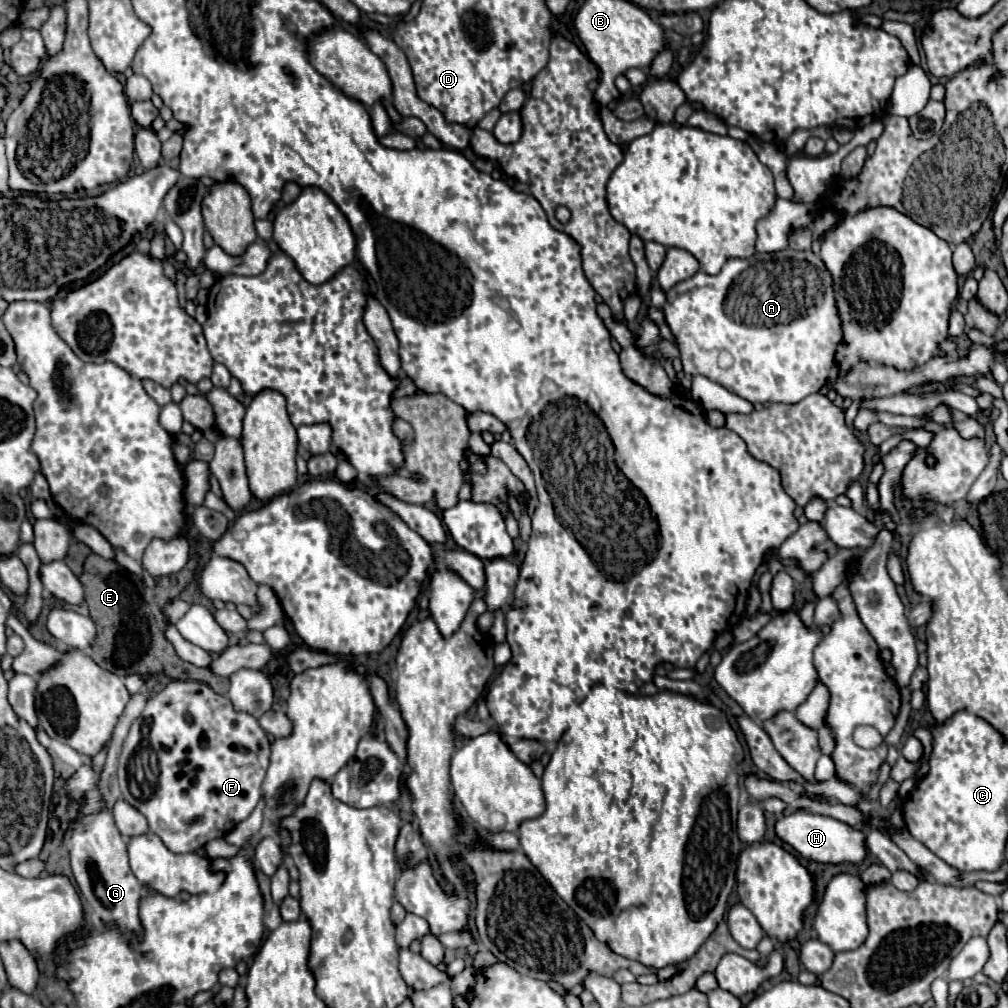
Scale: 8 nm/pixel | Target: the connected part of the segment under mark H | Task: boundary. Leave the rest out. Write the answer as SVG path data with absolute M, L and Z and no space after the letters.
M796 811L792 815L786 815L776 821L776 835L808 861L860 863L866 857L862 833L842 821L834 821L832 817L824 817L824 815L814 815L814 813L806 813L806 811Z

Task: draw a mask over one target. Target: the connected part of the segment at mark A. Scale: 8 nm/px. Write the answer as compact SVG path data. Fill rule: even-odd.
M788 247L784 251L776 251L776 253L754 253L748 259L730 259L730 261L726 261L726 265L722 267L722 271L718 275L708 275L700 269L690 279L680 281L680 283L676 283L674 287L670 287L666 291L666 303L664 303L662 311L664 311L666 323L668 323L674 339L676 339L684 373L692 375L692 377L704 375L710 381L720 383L722 387L730 389L732 393L740 395L742 399L746 399L750 403L786 403L786 405L792 405L792 403L798 403L798 401L802 401L804 397L808 397L812 393L818 393L826 385L830 375L834 373L834 369L836 369L836 349L838 349L838 345L844 343L842 341L842 335L844 335L842 319L840 319L840 313L838 313L838 307L836 307L834 283L832 283L830 271L826 269L824 261L816 253L812 253L812 251L794 251L792 247ZM726 353L730 355L730 363L722 365L722 355L726 355Z

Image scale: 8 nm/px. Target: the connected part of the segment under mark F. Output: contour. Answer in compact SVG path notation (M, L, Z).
M170 681L166 685L166 689L154 693L150 697L150 701L146 703L142 715L132 723L128 737L124 739L122 745L122 753L120 753L120 765L118 765L118 783L120 783L120 791L122 797L136 807L146 819L148 819L148 827L154 835L158 835L162 839L162 843L172 851L172 853L192 853L192 851L200 851L208 841L212 839L220 839L226 833L232 831L232 827L236 827L240 821L244 821L256 807L258 799L260 799L260 791L262 791L262 781L266 777L266 769L270 763L270 741L266 731L260 727L258 719L246 711L236 711L232 701L226 695L218 695L210 685L200 683L200 681Z

